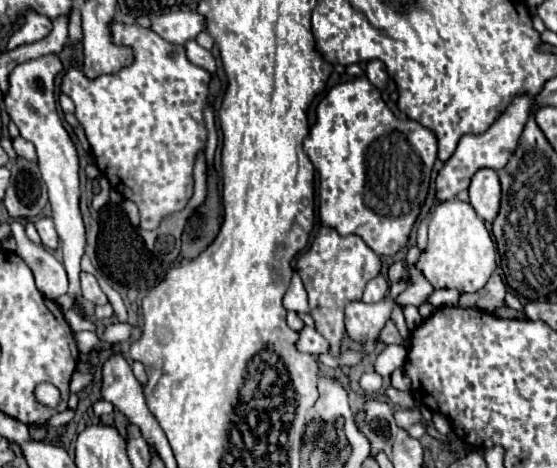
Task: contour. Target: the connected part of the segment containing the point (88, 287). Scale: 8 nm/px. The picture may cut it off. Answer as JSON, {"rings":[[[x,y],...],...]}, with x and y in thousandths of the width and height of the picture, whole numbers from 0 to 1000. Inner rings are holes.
{"rings":[[[144,581],[144,607],[147,607],[147,632],[154,641],[162,641],[165,650],[194,650],[194,637],[183,624],[183,615],[180,615],[180,607],[176,607],[169,585]]]}

